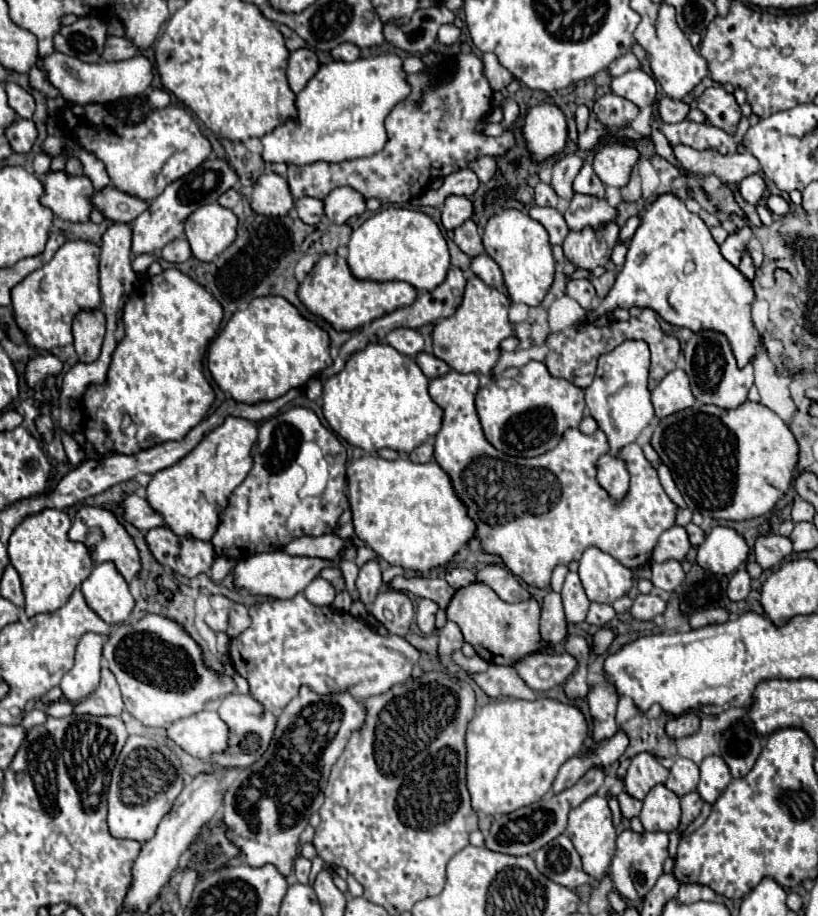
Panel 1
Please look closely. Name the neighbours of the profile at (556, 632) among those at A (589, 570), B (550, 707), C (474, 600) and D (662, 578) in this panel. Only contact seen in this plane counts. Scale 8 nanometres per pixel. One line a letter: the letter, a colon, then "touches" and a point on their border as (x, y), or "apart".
A: apart
B: apart
C: touches (540, 631)
D: apart

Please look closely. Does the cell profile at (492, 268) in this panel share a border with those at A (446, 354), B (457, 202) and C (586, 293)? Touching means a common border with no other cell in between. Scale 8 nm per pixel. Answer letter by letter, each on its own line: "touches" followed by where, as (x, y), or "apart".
A: touches (486, 283)
B: apart
C: apart

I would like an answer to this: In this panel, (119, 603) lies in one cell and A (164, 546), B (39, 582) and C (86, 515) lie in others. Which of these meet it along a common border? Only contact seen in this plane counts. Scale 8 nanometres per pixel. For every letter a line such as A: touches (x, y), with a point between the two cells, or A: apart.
A: apart
B: touches (87, 576)
C: touches (116, 569)

